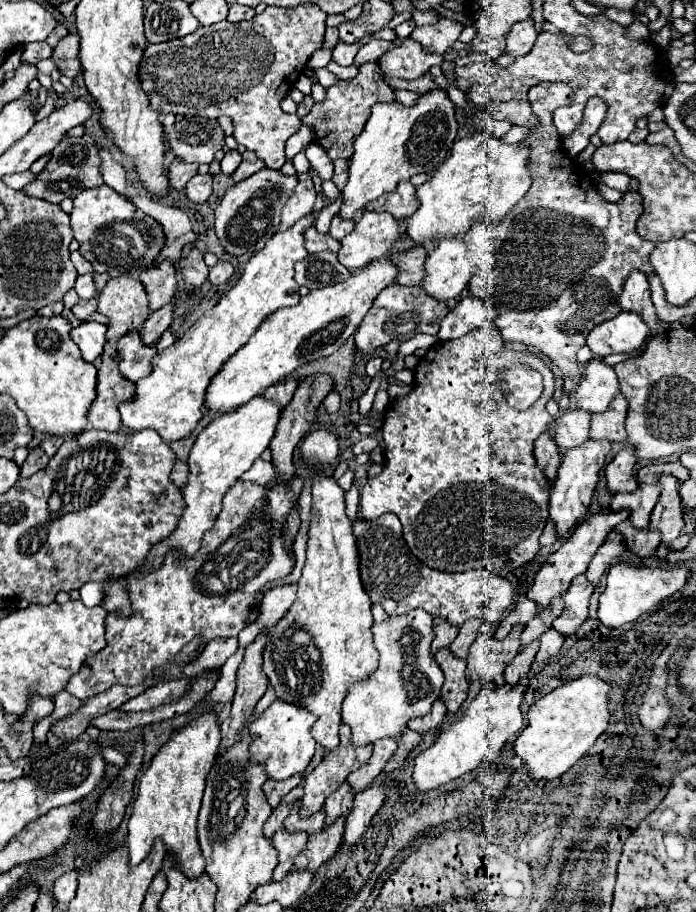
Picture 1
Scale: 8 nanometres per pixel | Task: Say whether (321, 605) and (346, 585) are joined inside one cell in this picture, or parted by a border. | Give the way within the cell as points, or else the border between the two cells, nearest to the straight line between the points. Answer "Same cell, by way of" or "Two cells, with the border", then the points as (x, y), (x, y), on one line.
Same cell, by way of (336, 598)

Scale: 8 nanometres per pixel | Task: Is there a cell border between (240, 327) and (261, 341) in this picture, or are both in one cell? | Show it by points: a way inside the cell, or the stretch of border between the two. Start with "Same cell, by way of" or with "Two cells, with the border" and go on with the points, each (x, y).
Two cells, with the border (216, 377), (222, 366), (242, 346), (248, 343), (248, 340), (258, 330), (260, 324), (270, 314), (273, 314), (276, 310), (296, 305), (299, 302)

